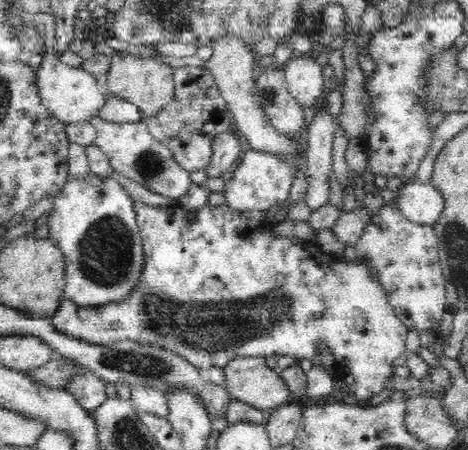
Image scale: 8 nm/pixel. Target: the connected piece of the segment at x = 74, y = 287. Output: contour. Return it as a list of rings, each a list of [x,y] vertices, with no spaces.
[[[92,173],[85,180],[67,181],[54,195],[53,204],[46,225],[49,229],[48,238],[55,241],[65,255],[66,284],[63,297],[79,307],[105,307],[109,303],[120,303],[128,299],[142,279],[146,259],[134,201],[129,192],[119,182]]]

